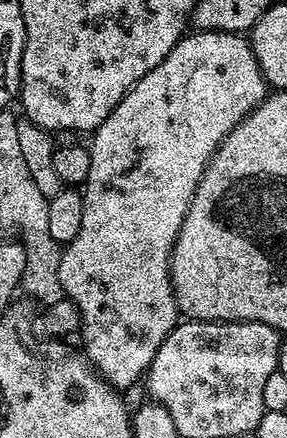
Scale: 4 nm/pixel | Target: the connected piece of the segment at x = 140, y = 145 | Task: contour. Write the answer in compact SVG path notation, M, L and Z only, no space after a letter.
M199 30L193 31L193 33L193 36L188 34L181 38L172 47L170 54L166 54L166 58L162 62L158 62L158 66L154 66L154 70L150 70L150 74L146 74L146 78L138 81L122 98L122 102L118 102L118 106L114 106L114 110L106 118L106 122L102 122L102 126L96 128L91 137L92 144L90 143L90 174L87 184L83 185L82 188L84 197L82 226L76 237L59 253L61 256L58 256L58 276L64 287L64 295L76 303L76 308L80 312L85 348L83 351L86 353L86 359L102 377L103 383L117 390L125 390L124 388L138 383L139 380L141 383L148 367L154 362L154 354L158 354L158 346L162 346L164 339L176 327L178 309L176 295L172 292L170 275L172 247L176 245L176 236L190 210L196 187L205 168L211 162L212 155L216 153L216 149L224 141L224 137L229 136L234 130L234 126L238 126L253 108L262 103L266 95L264 76L260 73L260 67L252 53L251 43L243 35L234 32L202 32Z

